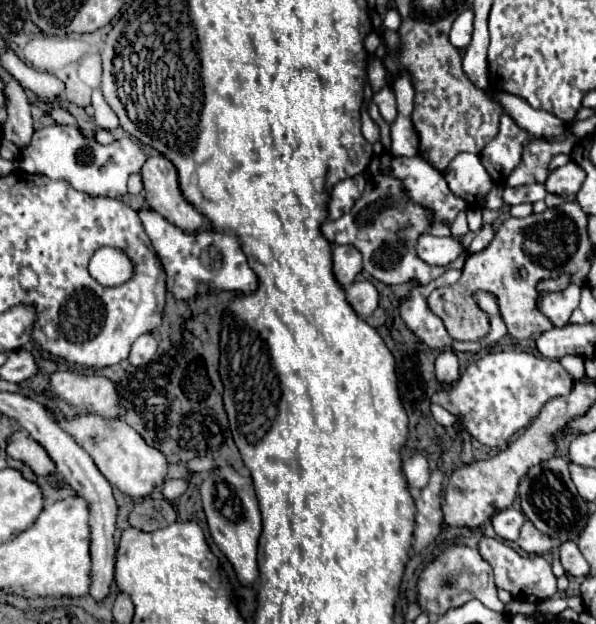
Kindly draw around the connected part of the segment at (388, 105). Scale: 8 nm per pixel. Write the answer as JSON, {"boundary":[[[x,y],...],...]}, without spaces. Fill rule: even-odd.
{"boundary":[[[384,86],[380,92],[376,92],[376,94],[374,94],[374,102],[378,104],[382,118],[384,118],[388,124],[396,120],[396,116],[398,116],[396,98],[394,98],[394,92],[392,92],[390,86]]]}

